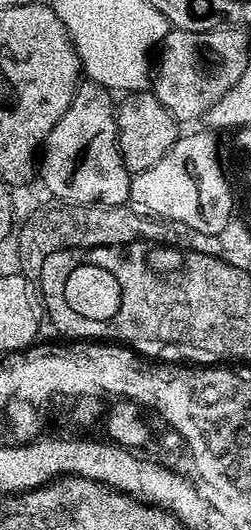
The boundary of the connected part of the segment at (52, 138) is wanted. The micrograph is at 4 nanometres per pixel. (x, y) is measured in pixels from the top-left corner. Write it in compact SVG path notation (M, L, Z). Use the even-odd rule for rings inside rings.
M82 82L78 92L72 98L64 118L52 126L44 147L40 152L40 180L46 183L53 199L67 204L103 204L116 206L127 203L130 199L130 178L118 149L118 127L116 126L116 100L109 88L102 88L93 82Z

